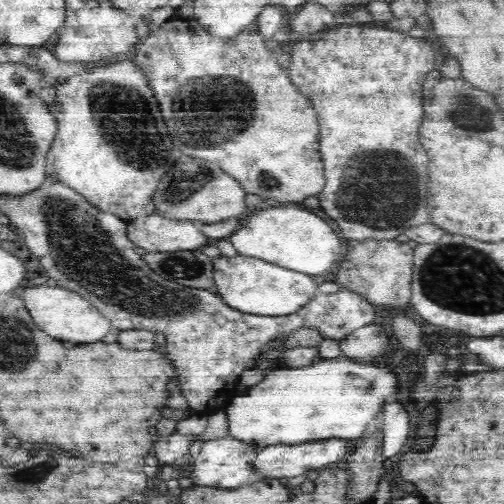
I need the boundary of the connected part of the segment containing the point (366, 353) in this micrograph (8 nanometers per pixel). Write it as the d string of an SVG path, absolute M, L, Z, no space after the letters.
M370 324L352 330L338 341L342 354L356 361L374 361L385 350L388 340L378 324Z

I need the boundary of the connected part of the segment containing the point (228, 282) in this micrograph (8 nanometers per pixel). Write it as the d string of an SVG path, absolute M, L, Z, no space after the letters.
M240 253L212 258L212 284L216 289L214 294L224 305L244 314L268 317L291 314L318 294L318 280L310 278L309 274Z

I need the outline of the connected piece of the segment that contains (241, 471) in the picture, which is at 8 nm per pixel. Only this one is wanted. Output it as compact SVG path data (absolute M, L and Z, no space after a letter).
M230 436L203 442L196 448L194 459L191 461L189 478L194 487L212 489L236 488L250 483L258 479L250 467L255 452L256 448L252 444Z

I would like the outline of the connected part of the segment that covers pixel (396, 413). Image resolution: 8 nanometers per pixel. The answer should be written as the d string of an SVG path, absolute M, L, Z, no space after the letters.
M394 400L385 406L382 420L385 422L381 426L383 453L389 459L396 460L399 457L399 452L408 442L410 414L402 404Z

